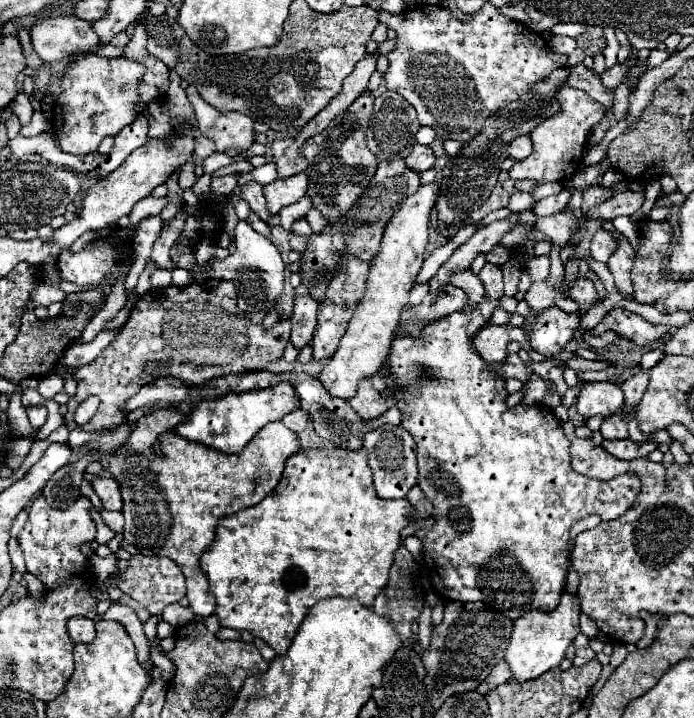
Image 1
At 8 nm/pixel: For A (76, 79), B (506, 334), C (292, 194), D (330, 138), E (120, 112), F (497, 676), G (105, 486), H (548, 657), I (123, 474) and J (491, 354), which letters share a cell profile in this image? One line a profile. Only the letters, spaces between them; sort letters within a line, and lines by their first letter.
A E
B J
C
D
F
G
H
I

